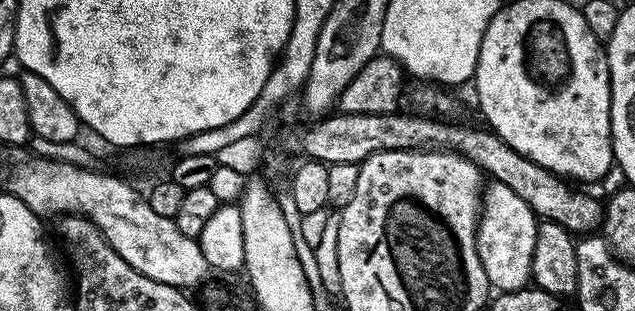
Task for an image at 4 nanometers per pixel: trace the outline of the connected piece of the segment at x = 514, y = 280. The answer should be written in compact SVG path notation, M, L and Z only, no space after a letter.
M489 180L482 189L480 202L480 220L476 222L476 246L478 259L482 259L482 271L486 271L486 279L493 290L501 293L518 291L532 281L532 264L534 263L534 239L538 235L538 218L532 210L510 187Z

